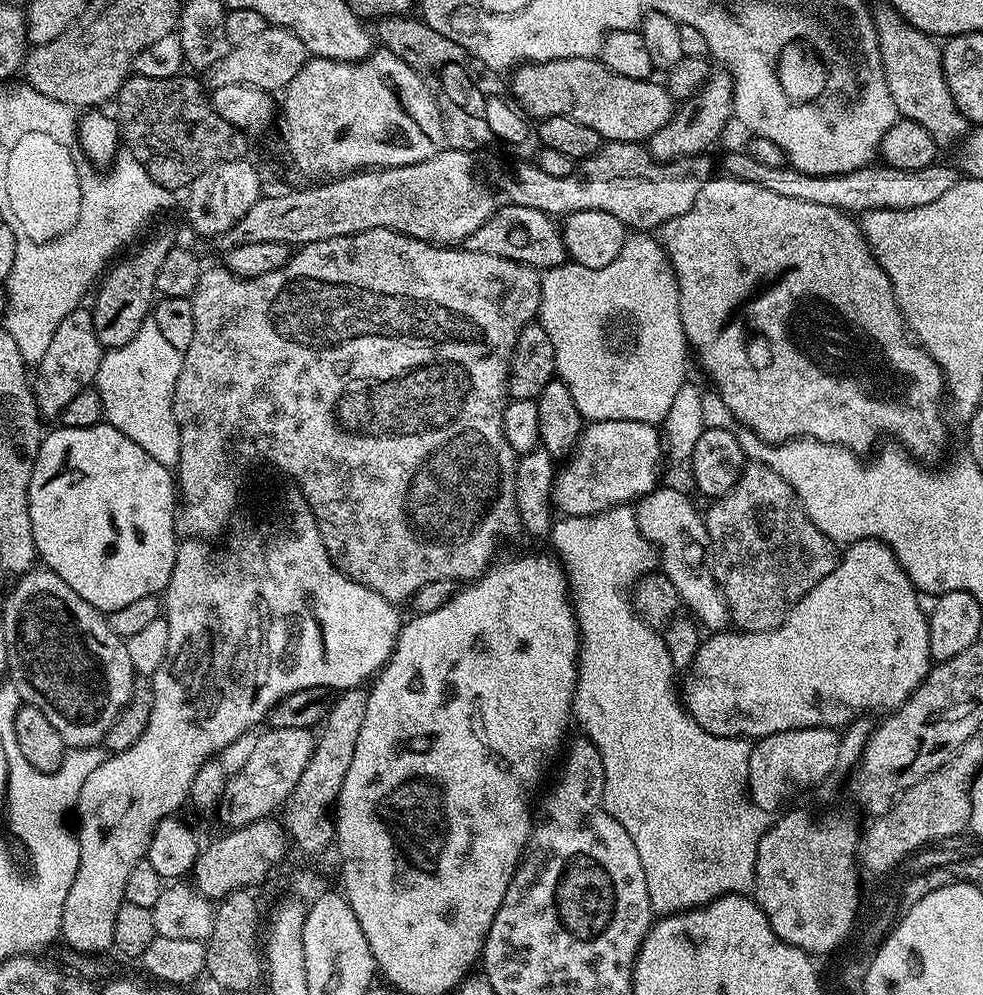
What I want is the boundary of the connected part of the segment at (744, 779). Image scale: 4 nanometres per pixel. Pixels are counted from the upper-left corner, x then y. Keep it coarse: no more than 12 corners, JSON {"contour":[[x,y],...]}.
{"contour":[[628,506],[553,548],[582,645],[575,723],[653,913],[756,886],[752,744],[702,730],[629,592]]}

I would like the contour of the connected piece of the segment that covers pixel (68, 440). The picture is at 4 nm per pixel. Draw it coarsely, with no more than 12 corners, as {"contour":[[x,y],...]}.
{"contour":[[101,422],[40,444],[39,559],[107,614],[163,593],[177,481]]}

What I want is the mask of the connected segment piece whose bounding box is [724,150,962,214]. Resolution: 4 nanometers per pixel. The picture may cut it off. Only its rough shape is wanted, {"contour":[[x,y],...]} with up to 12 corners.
{"contour":[[746,150],[724,156],[733,180],[849,214],[930,206],[962,176],[869,166],[807,176],[762,166]]}

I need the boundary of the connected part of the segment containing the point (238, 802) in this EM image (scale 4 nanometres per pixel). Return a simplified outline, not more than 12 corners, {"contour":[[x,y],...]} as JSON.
{"contour":[[311,729],[261,731],[230,776],[229,829],[279,813],[316,747]]}

